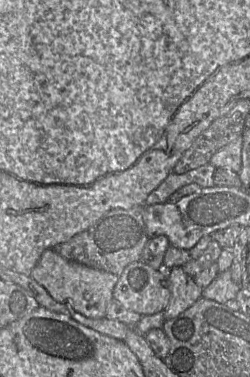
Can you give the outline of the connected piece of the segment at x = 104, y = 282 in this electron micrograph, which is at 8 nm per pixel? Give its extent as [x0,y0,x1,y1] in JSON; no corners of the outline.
[30,249,119,319]

